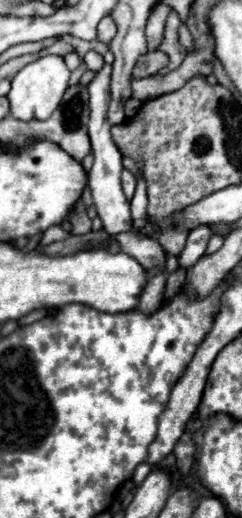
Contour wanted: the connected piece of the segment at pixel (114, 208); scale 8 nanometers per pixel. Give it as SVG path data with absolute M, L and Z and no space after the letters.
M104 64L104 68L96 74L96 78L88 84L90 90L90 122L88 122L88 134L92 140L92 154L94 154L94 166L88 174L88 186L92 192L92 202L98 210L98 216L104 222L104 230L108 234L128 232L128 220L130 220L130 202L126 200L122 186L120 186L120 174L122 174L122 154L116 148L112 134L110 134L110 122L106 120L106 110L110 104L110 72L112 68Z

